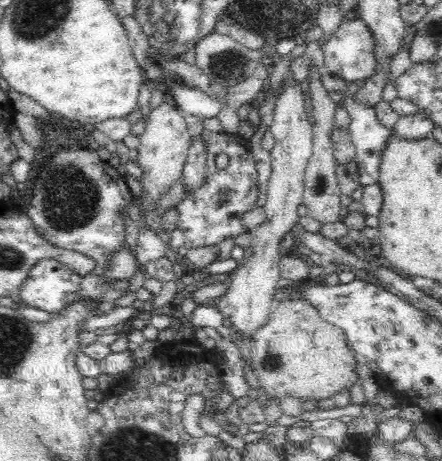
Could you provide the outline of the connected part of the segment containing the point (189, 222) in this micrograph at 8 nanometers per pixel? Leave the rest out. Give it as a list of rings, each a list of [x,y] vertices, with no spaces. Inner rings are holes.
[[[204,130],[201,137],[207,145],[208,152],[205,180],[199,189],[191,191],[176,205],[178,208],[176,227],[183,230],[184,247],[187,249],[218,245],[229,237],[236,238],[245,233],[247,228],[243,222],[243,215],[257,207],[259,195],[257,160],[249,152],[249,143],[241,138],[241,132],[228,135],[224,132],[212,133]],[[220,154],[229,156],[229,165],[225,169],[216,167],[215,159]]]

